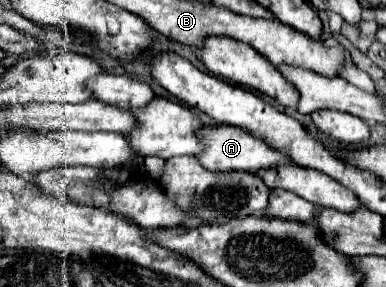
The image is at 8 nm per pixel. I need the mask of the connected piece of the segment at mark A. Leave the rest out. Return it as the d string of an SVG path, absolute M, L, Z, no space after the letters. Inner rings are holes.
M221 124L221 126L203 130L199 136L203 138L205 152L199 154L197 158L203 168L213 170L213 172L229 172L229 170L259 172L265 168L277 168L281 164L291 164L291 160L285 154L275 152L275 148L265 144L265 140L259 140L259 136L253 136L253 132L247 132L247 128L233 128L233 126Z

